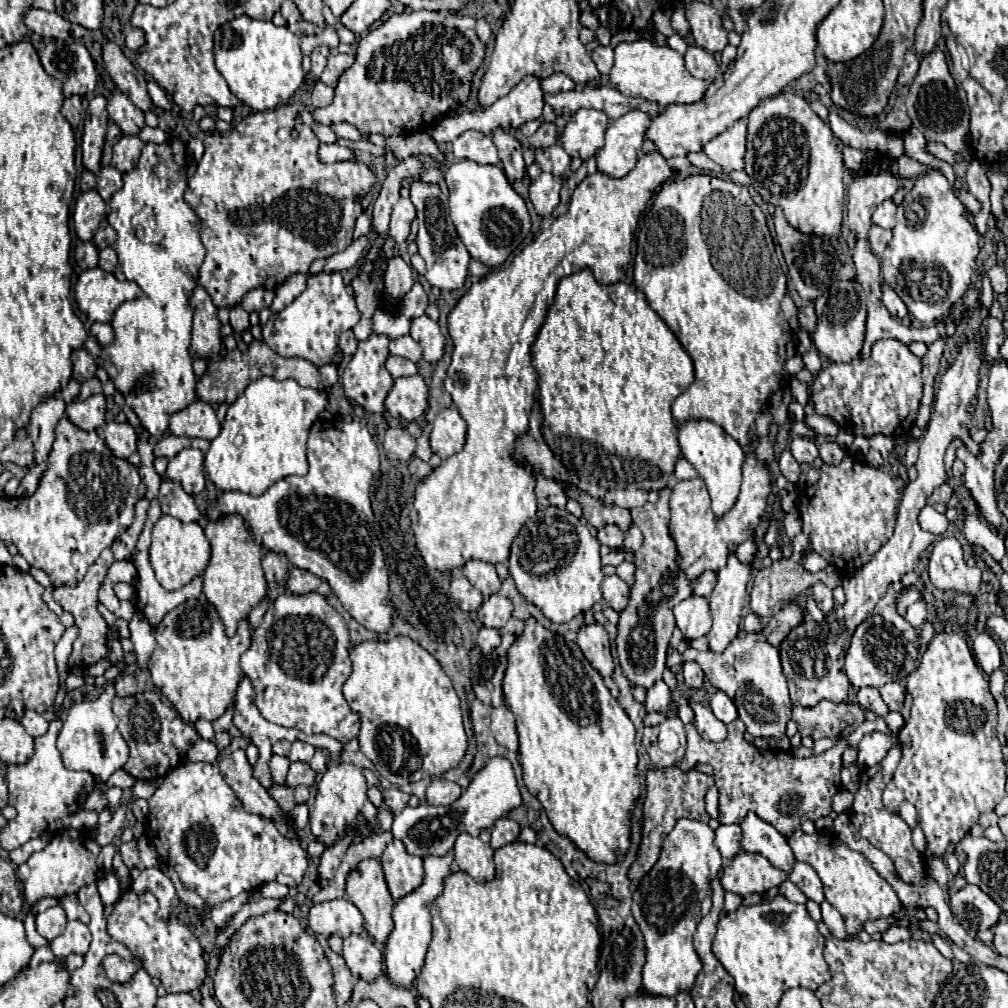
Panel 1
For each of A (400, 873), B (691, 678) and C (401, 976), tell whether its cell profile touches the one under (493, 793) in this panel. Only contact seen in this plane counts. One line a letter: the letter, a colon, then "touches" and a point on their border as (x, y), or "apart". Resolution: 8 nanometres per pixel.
A: touches (406, 850)
B: apart
C: touches (436, 855)

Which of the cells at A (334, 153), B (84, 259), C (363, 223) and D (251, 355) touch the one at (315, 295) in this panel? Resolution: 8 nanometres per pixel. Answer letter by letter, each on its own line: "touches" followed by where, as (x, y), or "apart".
A: apart
B: apart
C: apart
D: touches (289, 357)

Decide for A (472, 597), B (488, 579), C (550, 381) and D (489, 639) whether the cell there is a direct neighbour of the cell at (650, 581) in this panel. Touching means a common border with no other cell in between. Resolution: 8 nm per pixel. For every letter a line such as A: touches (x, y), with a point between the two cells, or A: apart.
A: apart
B: apart
C: touches (664, 486)
D: apart

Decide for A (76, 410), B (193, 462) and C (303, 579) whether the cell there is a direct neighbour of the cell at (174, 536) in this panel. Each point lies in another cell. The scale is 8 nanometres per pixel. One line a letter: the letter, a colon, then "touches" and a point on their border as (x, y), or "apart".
A: apart
B: apart
C: apart

